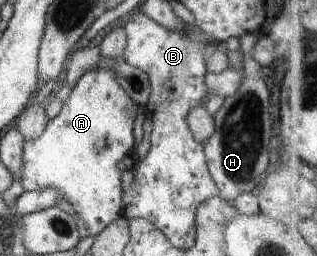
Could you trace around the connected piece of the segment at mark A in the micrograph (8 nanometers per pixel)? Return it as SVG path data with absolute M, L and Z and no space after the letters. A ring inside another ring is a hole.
M101 54L99 64L87 70L74 85L69 98L62 104L61 112L50 120L37 140L23 143L23 170L20 184L24 191L53 187L59 189L75 212L87 225L89 235L103 232L110 222L122 214L123 199L121 170L117 164L128 161L128 152L135 148L133 122L136 102L121 88L115 76L116 62Z

